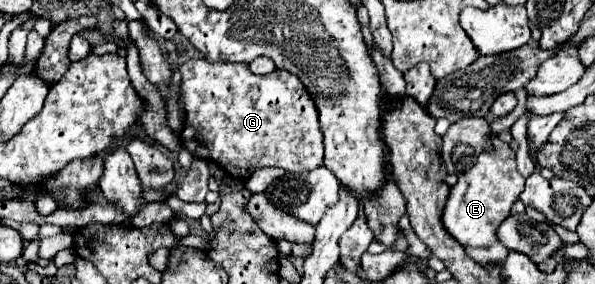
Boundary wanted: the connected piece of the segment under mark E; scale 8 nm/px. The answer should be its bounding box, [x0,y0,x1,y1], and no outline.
[443,132,525,264]

